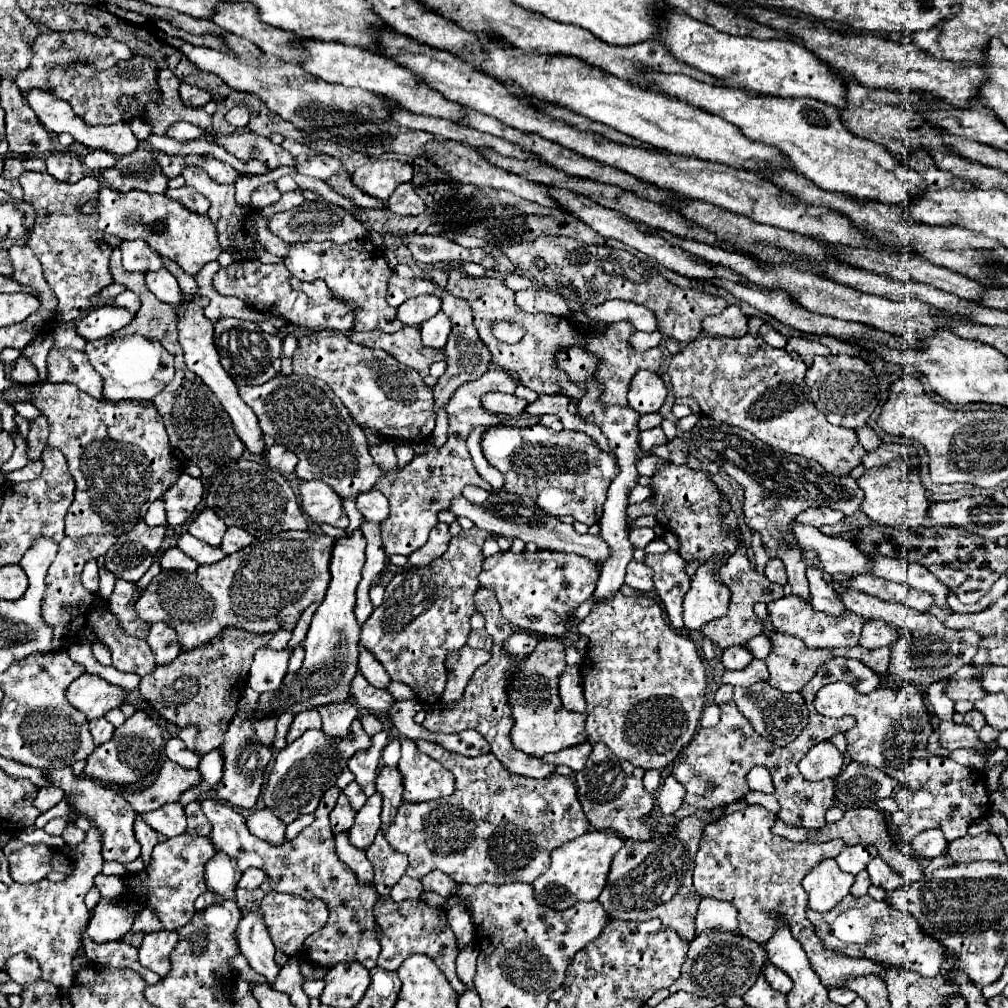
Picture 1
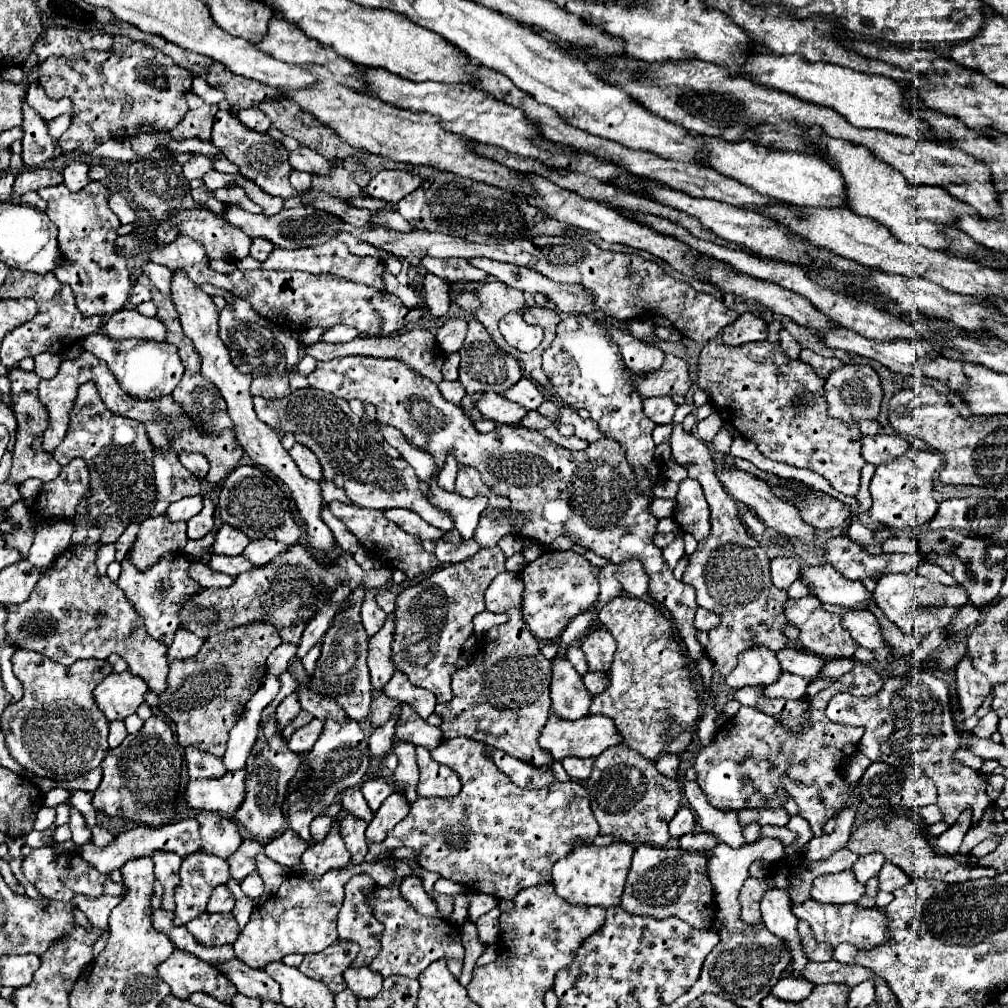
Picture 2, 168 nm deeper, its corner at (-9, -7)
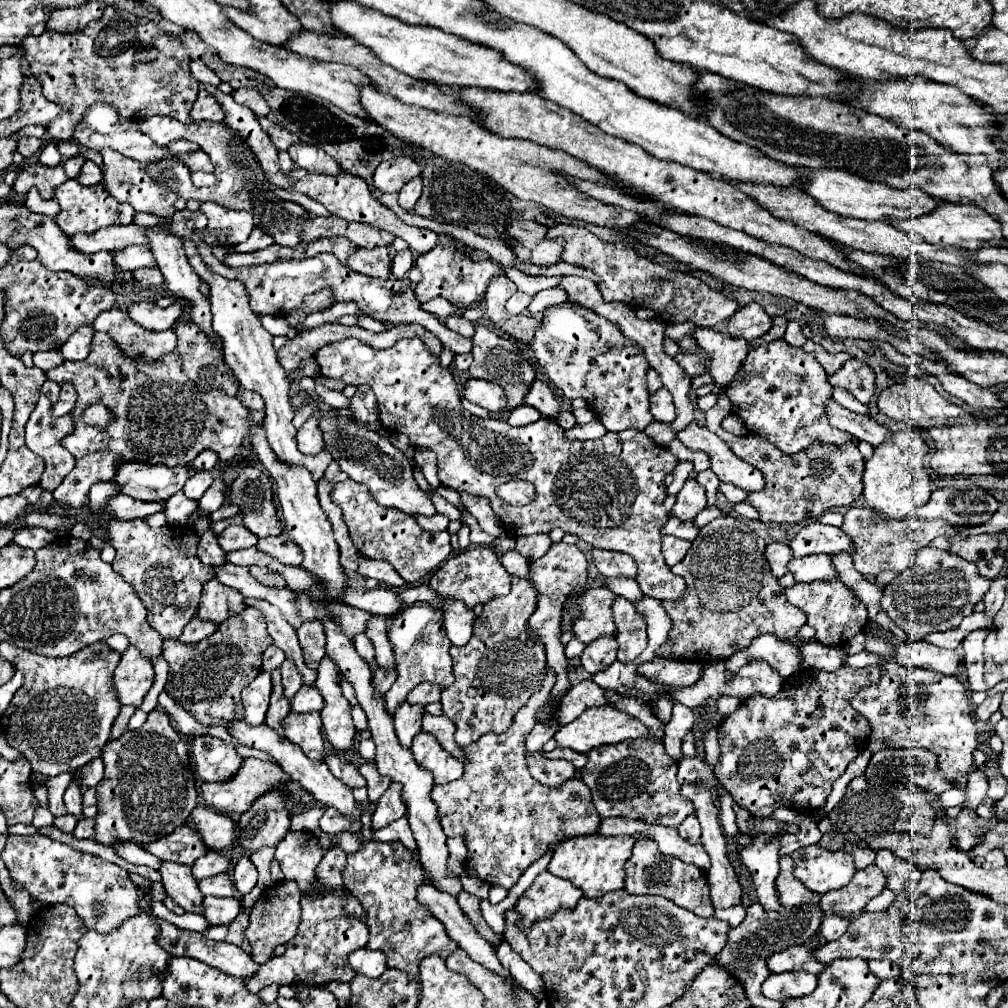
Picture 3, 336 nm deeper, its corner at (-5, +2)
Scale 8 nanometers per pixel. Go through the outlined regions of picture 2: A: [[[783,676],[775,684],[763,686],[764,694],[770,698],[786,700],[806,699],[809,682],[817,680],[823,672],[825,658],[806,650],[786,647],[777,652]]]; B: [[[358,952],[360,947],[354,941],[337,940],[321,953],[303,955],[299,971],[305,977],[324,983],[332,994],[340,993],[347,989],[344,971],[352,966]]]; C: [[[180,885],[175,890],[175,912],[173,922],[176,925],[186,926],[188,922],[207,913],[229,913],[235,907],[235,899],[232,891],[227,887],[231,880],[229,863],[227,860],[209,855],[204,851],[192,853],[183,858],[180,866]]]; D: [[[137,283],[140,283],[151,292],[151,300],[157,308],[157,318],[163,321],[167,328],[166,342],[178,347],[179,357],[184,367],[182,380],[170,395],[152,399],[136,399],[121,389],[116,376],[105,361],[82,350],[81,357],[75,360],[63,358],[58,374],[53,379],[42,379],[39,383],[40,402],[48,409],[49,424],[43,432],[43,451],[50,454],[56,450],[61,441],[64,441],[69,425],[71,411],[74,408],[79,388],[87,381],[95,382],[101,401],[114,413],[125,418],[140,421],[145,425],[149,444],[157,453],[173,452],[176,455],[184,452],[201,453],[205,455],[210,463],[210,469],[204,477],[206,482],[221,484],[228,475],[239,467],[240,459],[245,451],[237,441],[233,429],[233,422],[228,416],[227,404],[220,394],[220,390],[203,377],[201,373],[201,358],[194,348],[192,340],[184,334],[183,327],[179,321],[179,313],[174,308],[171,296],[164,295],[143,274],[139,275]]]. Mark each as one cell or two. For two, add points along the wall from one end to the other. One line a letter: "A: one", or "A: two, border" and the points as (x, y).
A: two, border (783, 672), (792, 672), (802, 676), (808, 682)
B: one
C: two, border (226, 884), (219, 884), (211, 891), (207, 898), (206, 911)
D: two, border (172, 394), (172, 397), (183, 410), (204, 431), (216, 433), (227, 427), (232, 428)

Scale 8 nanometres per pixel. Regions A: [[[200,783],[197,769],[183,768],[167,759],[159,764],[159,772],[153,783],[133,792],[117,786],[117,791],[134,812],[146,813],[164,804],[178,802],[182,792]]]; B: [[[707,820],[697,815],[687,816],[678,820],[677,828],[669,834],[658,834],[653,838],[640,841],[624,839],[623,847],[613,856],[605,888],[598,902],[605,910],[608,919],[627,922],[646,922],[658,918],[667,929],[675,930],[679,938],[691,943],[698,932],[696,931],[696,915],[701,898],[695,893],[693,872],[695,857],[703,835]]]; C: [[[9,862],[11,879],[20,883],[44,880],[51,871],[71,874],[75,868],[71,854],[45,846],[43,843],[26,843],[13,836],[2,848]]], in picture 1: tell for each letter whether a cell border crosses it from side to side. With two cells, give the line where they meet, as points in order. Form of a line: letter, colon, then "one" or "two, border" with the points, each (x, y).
A: one
B: one
C: one

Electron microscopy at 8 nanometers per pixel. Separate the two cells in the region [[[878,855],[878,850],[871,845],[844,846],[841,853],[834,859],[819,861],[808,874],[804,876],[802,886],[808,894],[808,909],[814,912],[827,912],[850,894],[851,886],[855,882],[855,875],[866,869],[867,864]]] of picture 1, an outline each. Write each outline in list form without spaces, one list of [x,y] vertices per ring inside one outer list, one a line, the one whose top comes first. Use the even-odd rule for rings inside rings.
[[[856,844],[844,846],[834,859],[844,872],[857,875],[861,870],[866,869],[867,864],[877,855],[878,850],[874,846]]]
[[[835,859],[819,861],[804,876],[802,886],[808,894],[808,909],[827,912],[850,894],[855,875],[844,872]]]

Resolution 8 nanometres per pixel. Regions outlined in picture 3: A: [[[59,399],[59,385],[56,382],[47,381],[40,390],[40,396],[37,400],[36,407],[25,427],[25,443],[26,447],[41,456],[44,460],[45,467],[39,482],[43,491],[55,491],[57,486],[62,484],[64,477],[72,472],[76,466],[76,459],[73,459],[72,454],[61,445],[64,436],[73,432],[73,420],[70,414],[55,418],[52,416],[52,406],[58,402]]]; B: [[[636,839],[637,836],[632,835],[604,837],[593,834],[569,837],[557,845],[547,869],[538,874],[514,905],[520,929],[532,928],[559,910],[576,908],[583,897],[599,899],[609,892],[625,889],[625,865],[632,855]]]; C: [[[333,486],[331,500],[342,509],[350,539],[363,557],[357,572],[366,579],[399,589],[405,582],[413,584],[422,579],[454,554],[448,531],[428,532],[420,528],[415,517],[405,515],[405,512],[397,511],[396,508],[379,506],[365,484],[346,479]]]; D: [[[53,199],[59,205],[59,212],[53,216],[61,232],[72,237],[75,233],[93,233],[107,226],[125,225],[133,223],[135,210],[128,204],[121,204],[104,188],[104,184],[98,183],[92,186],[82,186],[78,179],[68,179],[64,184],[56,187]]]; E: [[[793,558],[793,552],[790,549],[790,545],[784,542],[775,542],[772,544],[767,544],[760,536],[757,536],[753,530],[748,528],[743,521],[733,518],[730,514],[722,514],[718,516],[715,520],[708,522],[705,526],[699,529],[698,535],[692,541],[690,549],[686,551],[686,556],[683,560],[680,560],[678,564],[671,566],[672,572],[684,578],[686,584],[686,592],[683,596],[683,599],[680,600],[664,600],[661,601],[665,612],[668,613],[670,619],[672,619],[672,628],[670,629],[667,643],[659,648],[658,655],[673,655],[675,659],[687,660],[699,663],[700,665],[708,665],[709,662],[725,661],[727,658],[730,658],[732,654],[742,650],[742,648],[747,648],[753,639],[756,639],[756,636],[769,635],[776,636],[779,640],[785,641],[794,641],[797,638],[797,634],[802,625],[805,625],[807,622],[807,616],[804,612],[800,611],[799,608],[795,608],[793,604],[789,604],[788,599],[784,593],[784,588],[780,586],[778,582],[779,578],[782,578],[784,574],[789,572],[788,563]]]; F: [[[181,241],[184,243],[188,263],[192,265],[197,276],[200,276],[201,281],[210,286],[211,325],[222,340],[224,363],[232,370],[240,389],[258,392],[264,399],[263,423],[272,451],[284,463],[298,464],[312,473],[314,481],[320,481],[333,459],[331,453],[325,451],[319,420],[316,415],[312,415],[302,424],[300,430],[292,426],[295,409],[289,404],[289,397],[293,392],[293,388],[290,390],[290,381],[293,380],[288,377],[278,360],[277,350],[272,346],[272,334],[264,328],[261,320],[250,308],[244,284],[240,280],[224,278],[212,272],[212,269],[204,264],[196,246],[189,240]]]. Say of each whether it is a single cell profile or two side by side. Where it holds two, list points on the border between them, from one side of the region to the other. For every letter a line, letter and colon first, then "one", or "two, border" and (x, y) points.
A: one
B: two, border (546, 871), (567, 879), (584, 896)
C: two, border (363, 559), (385, 559), (405, 581)
D: one
E: two, border (767, 545), (764, 550), (764, 557), (771, 572), (778, 579)
F: two, border (297, 430), (294, 434), (296, 446), (304, 454), (315, 455), (324, 451)

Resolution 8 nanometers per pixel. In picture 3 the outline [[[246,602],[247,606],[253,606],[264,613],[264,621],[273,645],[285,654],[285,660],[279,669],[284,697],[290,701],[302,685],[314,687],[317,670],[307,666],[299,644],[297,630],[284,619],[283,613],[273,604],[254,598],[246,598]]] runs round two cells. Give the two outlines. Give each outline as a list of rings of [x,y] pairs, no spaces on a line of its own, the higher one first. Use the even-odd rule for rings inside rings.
[[[246,598],[246,602],[247,606],[253,606],[264,613],[264,621],[267,624],[273,645],[284,652],[285,659],[293,662],[296,670],[302,675],[303,685],[314,687],[317,670],[307,666],[299,644],[297,630],[284,619],[283,613],[280,612],[279,608],[275,608],[273,604],[254,598]]]
[[[287,659],[281,664],[279,671],[281,672],[284,697],[290,701],[299,692],[300,688],[302,688],[302,675],[296,670],[293,662]]]

